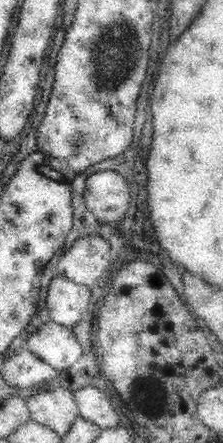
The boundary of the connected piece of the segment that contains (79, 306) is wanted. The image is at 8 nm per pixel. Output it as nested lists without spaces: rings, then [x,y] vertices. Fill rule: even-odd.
[[[57,273],[50,281],[46,297],[50,319],[64,326],[74,326],[90,309],[91,294],[89,286]]]

